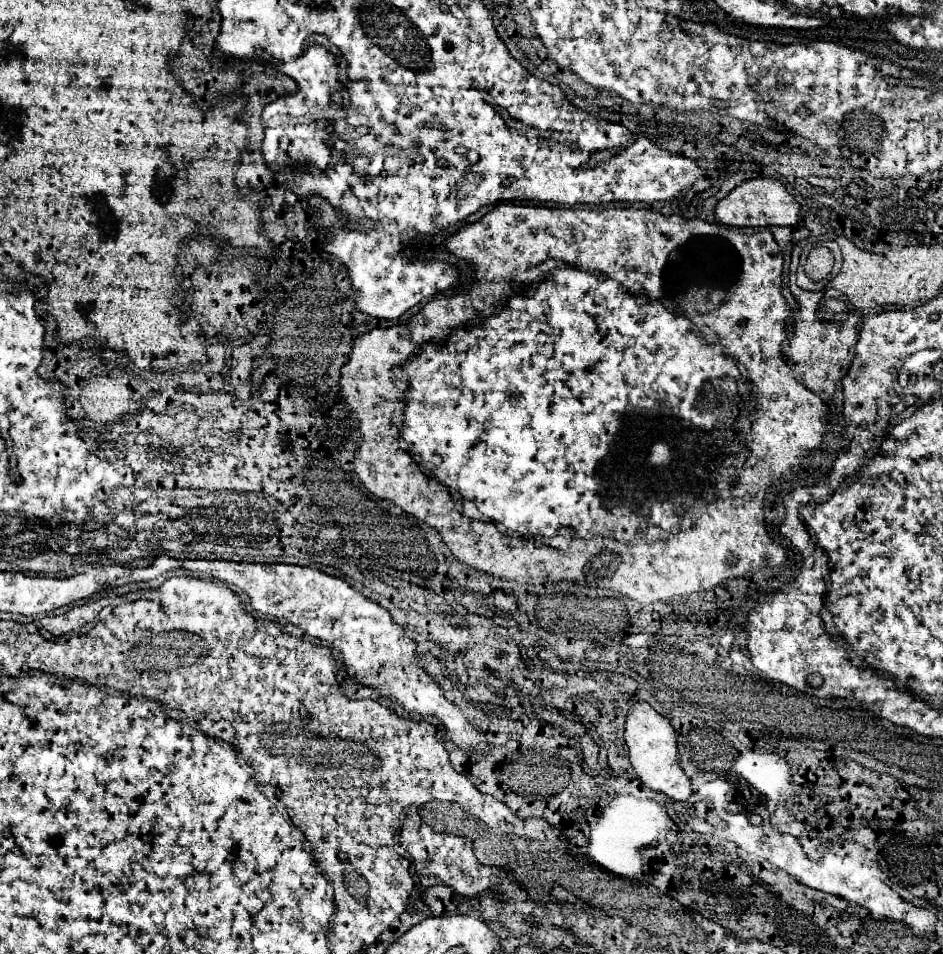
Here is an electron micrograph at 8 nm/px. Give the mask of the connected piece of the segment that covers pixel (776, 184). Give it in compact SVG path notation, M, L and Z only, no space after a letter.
M758 177L740 183L730 195L726 195L716 205L716 217L730 227L770 227L770 225L794 227L800 221L800 205L778 179Z

